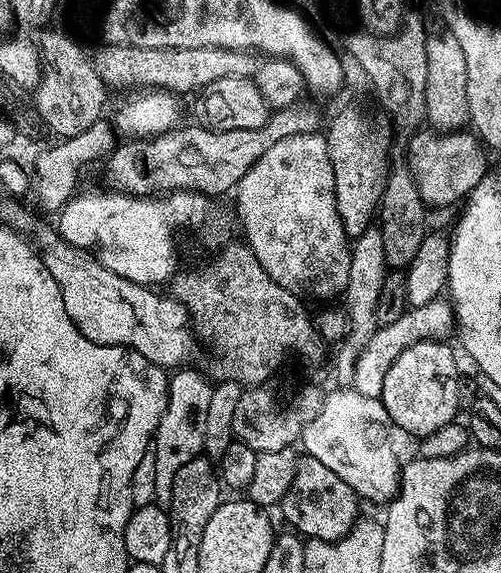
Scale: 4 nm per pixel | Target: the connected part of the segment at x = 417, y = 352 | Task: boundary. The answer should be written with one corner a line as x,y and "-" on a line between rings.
440,340
416,342
395,358
383,380
381,401
390,421
414,438
435,434
458,419
461,384
457,381
457,356

